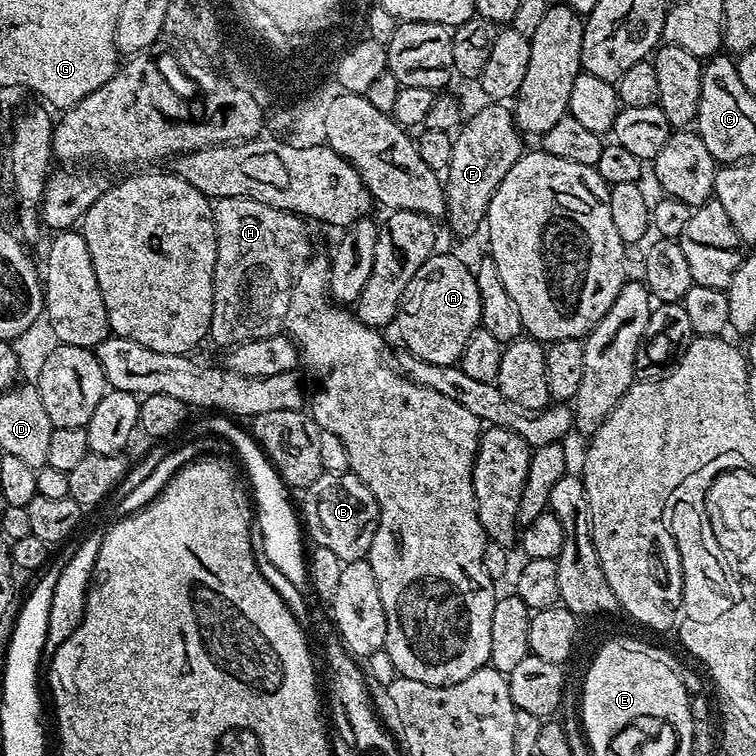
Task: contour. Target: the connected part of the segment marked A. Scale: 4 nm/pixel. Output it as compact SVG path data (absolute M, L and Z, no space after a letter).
M433 254L418 267L417 273L406 282L400 304L397 307L395 327L400 327L400 336L404 339L403 347L419 359L428 363L455 365L460 359L462 350L480 325L480 302L476 273L467 268L456 256L440 256Z

